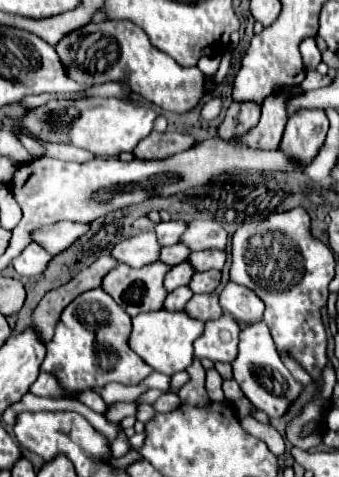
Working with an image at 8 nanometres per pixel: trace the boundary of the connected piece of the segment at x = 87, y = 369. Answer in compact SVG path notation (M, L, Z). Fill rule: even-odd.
M93 288L75 298L61 314L55 336L47 344L47 356L41 370L51 370L67 390L87 390L109 382L139 384L153 368L129 348L131 316L103 290Z

